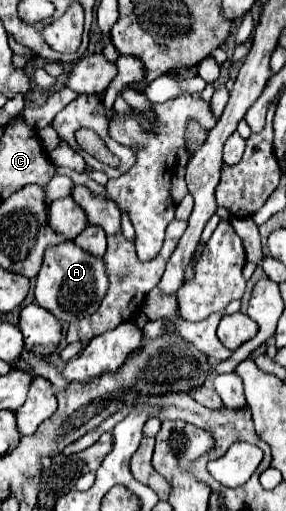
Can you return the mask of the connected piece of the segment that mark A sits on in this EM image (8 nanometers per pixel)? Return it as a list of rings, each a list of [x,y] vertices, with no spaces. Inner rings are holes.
[[[65,241],[45,251],[43,267],[37,275],[35,301],[39,307],[53,313],[61,323],[71,323],[89,317],[93,311],[97,311],[105,293],[107,293],[107,275],[101,257],[81,251],[81,247],[77,247],[73,241]]]

